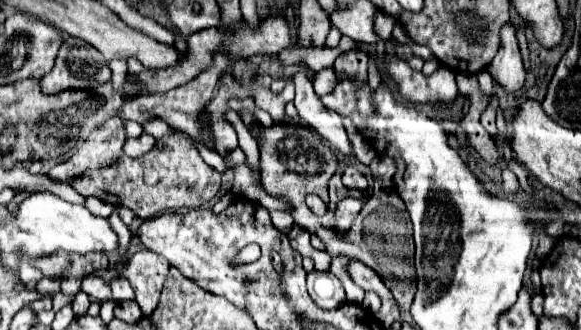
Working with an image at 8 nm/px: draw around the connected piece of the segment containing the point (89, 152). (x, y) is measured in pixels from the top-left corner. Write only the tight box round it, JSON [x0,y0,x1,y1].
[47,117,127,185]

